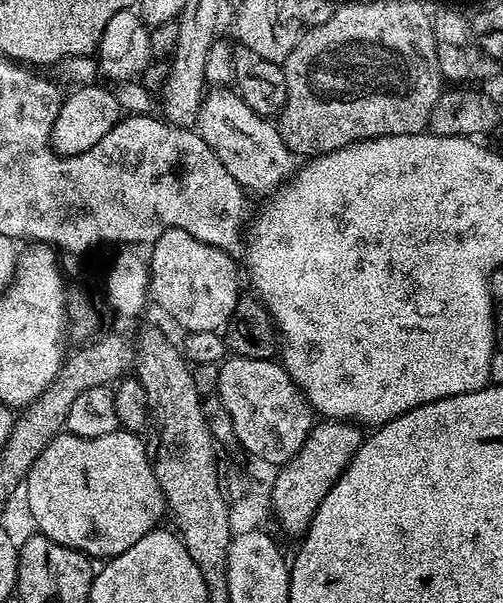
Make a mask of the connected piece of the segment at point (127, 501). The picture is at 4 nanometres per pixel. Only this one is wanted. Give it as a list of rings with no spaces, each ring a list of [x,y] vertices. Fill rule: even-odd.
[[[123,428],[110,432],[106,436],[94,436],[93,438],[74,436],[67,432],[61,432],[55,438],[52,438],[46,444],[45,450],[34,460],[33,466],[28,472],[26,485],[22,490],[22,493],[24,492],[25,496],[28,497],[28,514],[36,521],[35,529],[66,548],[81,550],[92,560],[97,560],[96,558],[107,560],[118,556],[122,552],[126,552],[126,548],[131,548],[133,544],[138,544],[138,540],[142,540],[142,536],[146,536],[151,530],[157,529],[161,525],[160,517],[163,514],[165,517],[166,503],[162,488],[158,484],[158,476],[154,476],[149,447],[147,445],[144,447],[142,439],[143,437],[140,434],[131,434],[129,430]]]

